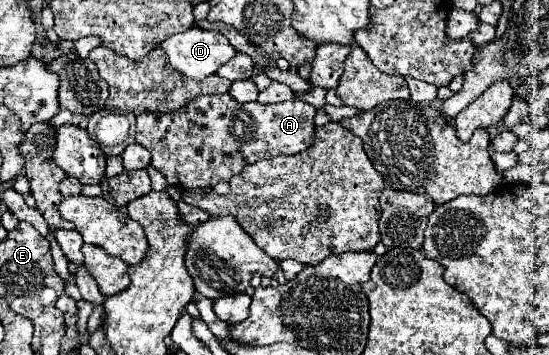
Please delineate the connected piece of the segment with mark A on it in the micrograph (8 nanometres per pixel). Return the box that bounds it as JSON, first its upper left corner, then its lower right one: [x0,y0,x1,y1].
[136,94,316,190]

